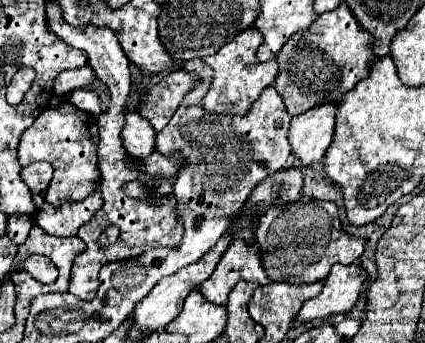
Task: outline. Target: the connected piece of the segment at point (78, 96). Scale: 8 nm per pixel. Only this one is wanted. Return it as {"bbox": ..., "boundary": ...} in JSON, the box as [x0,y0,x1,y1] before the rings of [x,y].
{"bbox":[67,89,101,115],"boundary":[[[77,89],[77,91],[67,93],[67,95],[68,102],[81,111],[87,111],[91,115],[101,115],[99,95],[95,91],[91,91],[91,89]]]}

